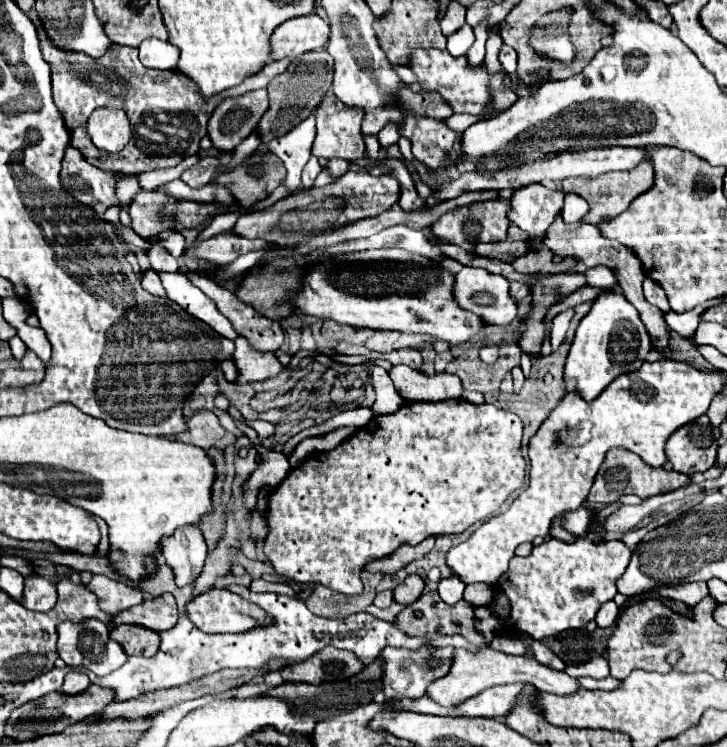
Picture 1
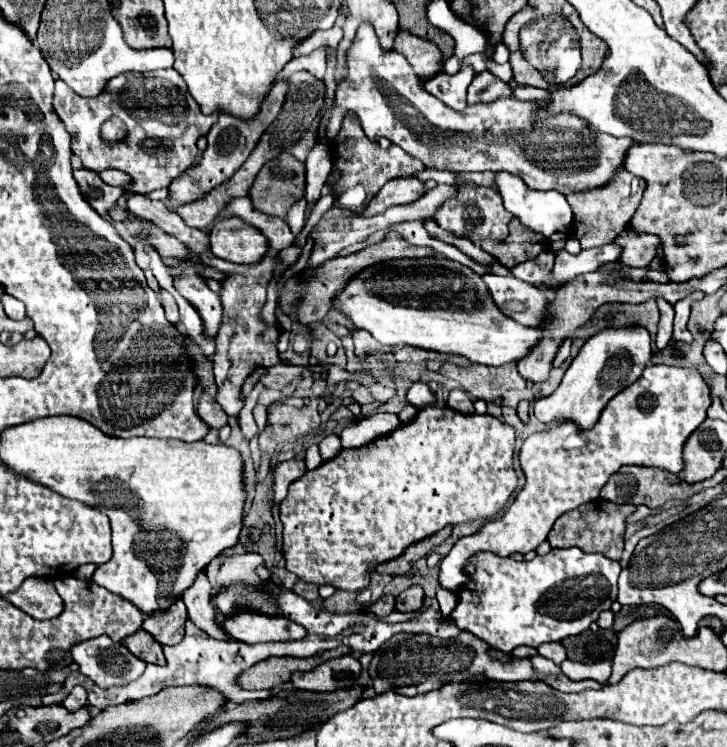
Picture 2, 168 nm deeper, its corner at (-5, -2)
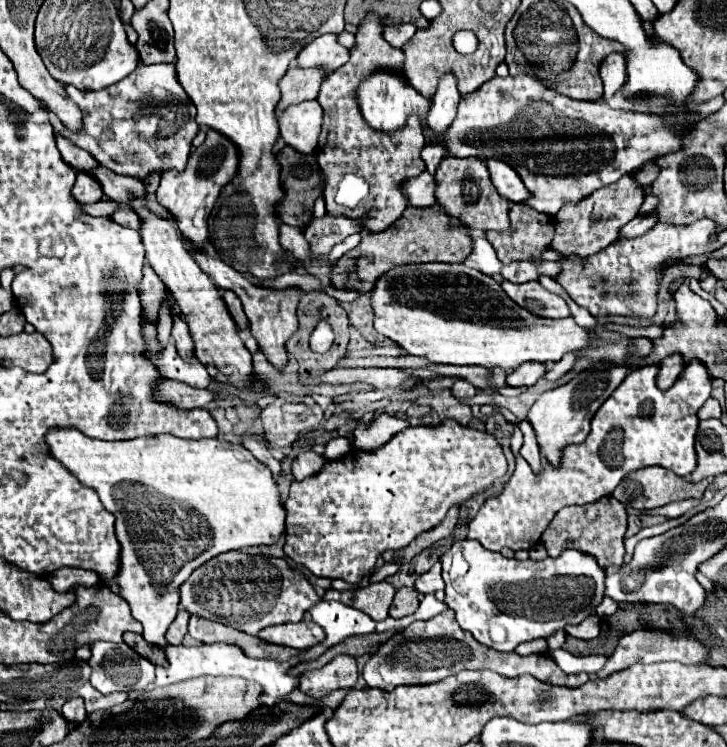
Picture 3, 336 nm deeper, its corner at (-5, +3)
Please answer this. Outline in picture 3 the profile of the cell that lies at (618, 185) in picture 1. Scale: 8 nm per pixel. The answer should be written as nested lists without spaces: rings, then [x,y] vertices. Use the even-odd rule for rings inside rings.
[[[627,173],[617,183],[601,187],[599,191],[593,191],[591,197],[587,199],[581,199],[577,203],[565,203],[553,219],[555,239],[551,243],[551,249],[561,251],[565,257],[571,253],[577,253],[581,257],[599,253],[601,249],[611,245],[617,239],[619,229],[639,213],[643,199],[645,199],[643,187],[639,187],[633,173]]]

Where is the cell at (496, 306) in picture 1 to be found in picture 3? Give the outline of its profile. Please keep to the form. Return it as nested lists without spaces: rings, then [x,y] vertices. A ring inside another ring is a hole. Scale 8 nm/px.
[[[501,281],[501,287],[509,295],[509,299],[513,299],[519,307],[527,309],[533,315],[549,319],[569,317],[567,303],[561,297],[543,289],[539,281],[527,281],[527,283]]]

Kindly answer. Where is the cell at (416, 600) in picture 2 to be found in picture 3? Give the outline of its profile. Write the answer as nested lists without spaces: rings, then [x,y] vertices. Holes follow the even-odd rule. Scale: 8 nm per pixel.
[[[401,587],[395,593],[389,615],[399,619],[399,617],[405,617],[405,615],[411,615],[417,607],[419,607],[419,593],[413,587]]]

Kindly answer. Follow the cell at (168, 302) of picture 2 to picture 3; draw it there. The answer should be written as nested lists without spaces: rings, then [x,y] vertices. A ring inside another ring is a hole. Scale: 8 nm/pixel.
[[[177,313],[173,317],[173,331],[171,331],[171,337],[177,345],[177,351],[183,355],[183,357],[189,357],[191,351],[193,351],[193,343],[191,343],[191,335],[189,335],[189,329],[187,329],[187,323],[183,321],[183,317]]]

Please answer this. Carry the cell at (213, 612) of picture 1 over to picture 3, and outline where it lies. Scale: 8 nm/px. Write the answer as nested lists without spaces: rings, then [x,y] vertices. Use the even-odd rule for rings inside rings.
[[[305,619],[299,623],[283,623],[283,625],[265,627],[257,633],[257,637],[267,643],[279,643],[293,649],[307,649],[323,639],[323,629],[317,623]]]

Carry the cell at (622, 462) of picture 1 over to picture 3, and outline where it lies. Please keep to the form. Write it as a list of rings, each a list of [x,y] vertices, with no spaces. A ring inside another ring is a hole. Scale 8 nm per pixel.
[[[643,467],[643,469],[631,471],[629,475],[625,475],[621,479],[621,483],[617,485],[617,489],[613,491],[613,497],[629,507],[645,511],[645,509],[655,509],[655,507],[667,505],[671,501],[681,501],[681,499],[691,499],[691,497],[701,499],[707,485],[709,485],[707,479],[703,479],[699,483],[691,483],[691,481],[685,481],[683,477],[675,475],[673,471],[667,471],[665,467]]]

